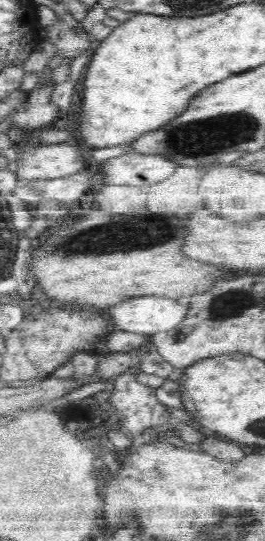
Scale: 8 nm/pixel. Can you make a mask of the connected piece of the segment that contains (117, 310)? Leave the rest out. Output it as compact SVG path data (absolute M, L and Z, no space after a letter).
M161 295L138 296L107 308L117 321L117 330L153 335L177 328L189 316L188 299Z

